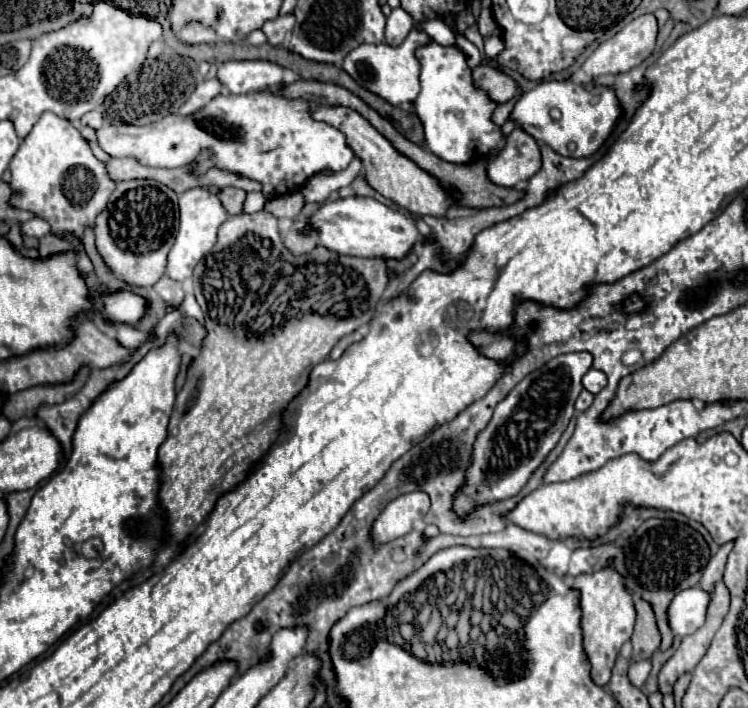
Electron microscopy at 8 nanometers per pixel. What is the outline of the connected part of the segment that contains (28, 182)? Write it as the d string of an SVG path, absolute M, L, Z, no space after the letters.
M44 112L30 134L22 140L10 162L10 172L10 186L14 188L12 204L50 222L58 236L64 230L82 236L84 226L94 226L96 214L104 210L112 190L116 188L104 170L104 162L94 158L80 132L68 120L52 112Z

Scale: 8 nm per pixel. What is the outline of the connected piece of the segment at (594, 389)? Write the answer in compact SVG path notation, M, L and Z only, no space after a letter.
M590 368L590 370L586 372L586 376L582 378L582 384L584 384L584 388L586 388L588 392L598 394L598 392L606 386L606 376L604 376L604 372L600 372L600 370L596 370L596 368Z

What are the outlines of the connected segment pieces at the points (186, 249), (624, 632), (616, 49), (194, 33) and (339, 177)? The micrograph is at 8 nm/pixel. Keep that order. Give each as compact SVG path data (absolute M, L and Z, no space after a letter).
M196 188L196 190L188 190L180 196L180 230L176 236L176 242L168 254L168 266L166 266L166 274L172 280L186 280L192 276L194 266L212 250L212 246L218 240L218 228L222 226L222 222L226 222L228 214L218 198L216 192L212 190L204 190L204 188Z
M604 568L592 574L578 574L572 582L574 588L580 590L580 608L582 608L582 634L584 634L584 654L590 662L590 678L598 686L608 686L614 662L624 642L630 640L634 628L634 604L632 596L624 590L624 582L612 568Z
M644 14L634 18L630 24L626 24L618 34L614 34L610 40L602 42L592 56L584 62L584 72L590 78L600 78L604 74L622 74L628 72L634 66L640 66L652 52L656 46L656 36L658 36L658 18L654 14Z
M190 24L180 30L178 38L188 44L208 44L216 40L216 32L212 28L206 28L202 24Z
M354 158L350 162L350 166L342 172L324 176L324 174L314 174L308 178L308 182L302 186L302 196L306 202L314 202L314 204L324 204L328 200L328 196L344 186L348 186L358 174L360 174L360 160Z

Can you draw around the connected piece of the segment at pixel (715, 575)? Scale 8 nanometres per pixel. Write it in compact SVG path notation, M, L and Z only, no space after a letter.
M724 544L716 556L710 558L708 566L704 568L704 574L702 574L702 580L700 580L700 588L706 590L706 592L712 592L716 582L722 580L722 574L724 574L724 566L726 566L726 558L728 558L728 552L732 550L732 544Z

